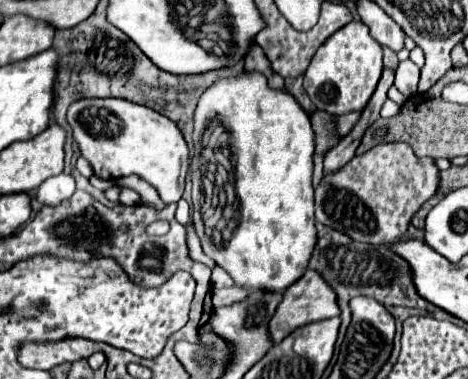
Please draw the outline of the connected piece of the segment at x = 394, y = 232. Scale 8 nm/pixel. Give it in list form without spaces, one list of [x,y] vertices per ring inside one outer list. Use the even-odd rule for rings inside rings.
[[[379,143],[373,149],[365,151],[363,155],[355,155],[345,167],[323,175],[323,181],[315,187],[315,217],[319,223],[345,233],[353,241],[385,245],[399,241],[405,235],[411,217],[419,211],[419,207],[427,199],[431,199],[437,193],[437,187],[439,187],[439,169],[435,167],[433,159],[417,157],[411,145],[407,143]]]

